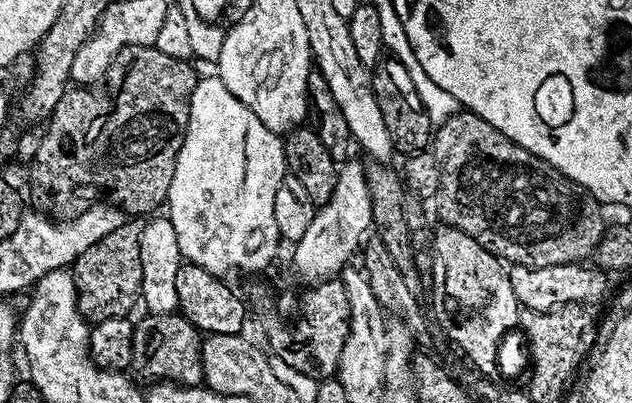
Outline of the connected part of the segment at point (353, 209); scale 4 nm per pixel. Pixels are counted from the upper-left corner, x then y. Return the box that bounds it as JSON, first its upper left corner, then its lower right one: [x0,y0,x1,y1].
[291,159,372,285]

